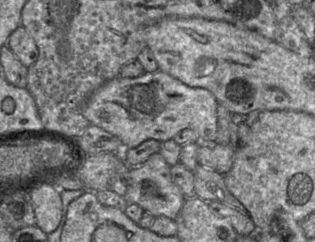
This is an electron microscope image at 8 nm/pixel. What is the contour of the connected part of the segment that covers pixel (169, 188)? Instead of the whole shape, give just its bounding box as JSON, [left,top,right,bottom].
[123,153,186,219]

